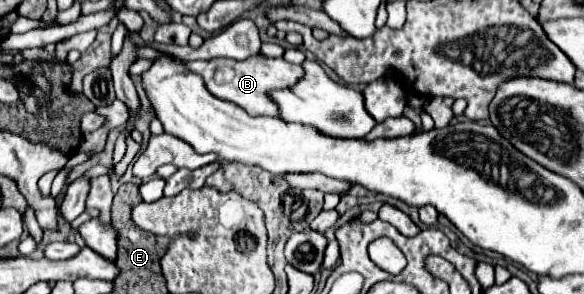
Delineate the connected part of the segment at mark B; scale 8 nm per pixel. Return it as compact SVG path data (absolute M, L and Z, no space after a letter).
M256 55L246 61L218 57L210 61L186 61L184 65L186 69L190 69L192 73L198 73L204 79L206 89L212 95L240 105L250 115L268 115L268 117L280 117L276 109L276 101L272 101L270 93L276 89L288 89L296 81L300 81L300 77L304 77L302 65L292 65L284 59L268 59L264 55Z

